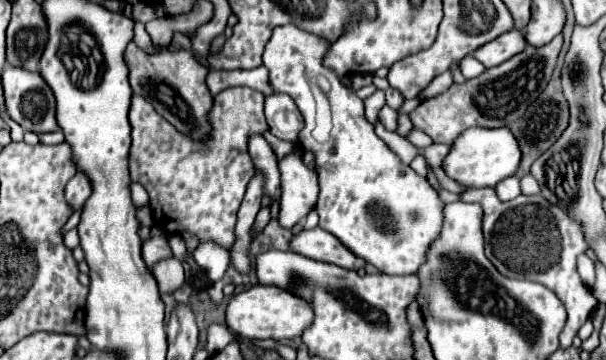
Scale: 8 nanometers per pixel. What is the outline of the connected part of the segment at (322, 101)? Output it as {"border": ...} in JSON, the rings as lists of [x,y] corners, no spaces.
{"border":[[[287,25],[273,31],[263,53],[263,65],[269,69],[275,93],[289,93],[305,119],[305,127],[299,133],[299,143],[303,151],[311,151],[315,155],[315,171],[321,189],[315,205],[321,219],[319,227],[333,233],[347,249],[377,267],[381,273],[415,275],[427,261],[431,243],[441,235],[445,203],[431,189],[427,179],[419,177],[409,165],[403,165],[401,159],[385,145],[385,141],[375,135],[373,125],[365,117],[363,101],[351,89],[343,87],[341,79],[331,69],[321,65],[321,59],[329,47],[331,45],[321,37],[295,25]]]}

